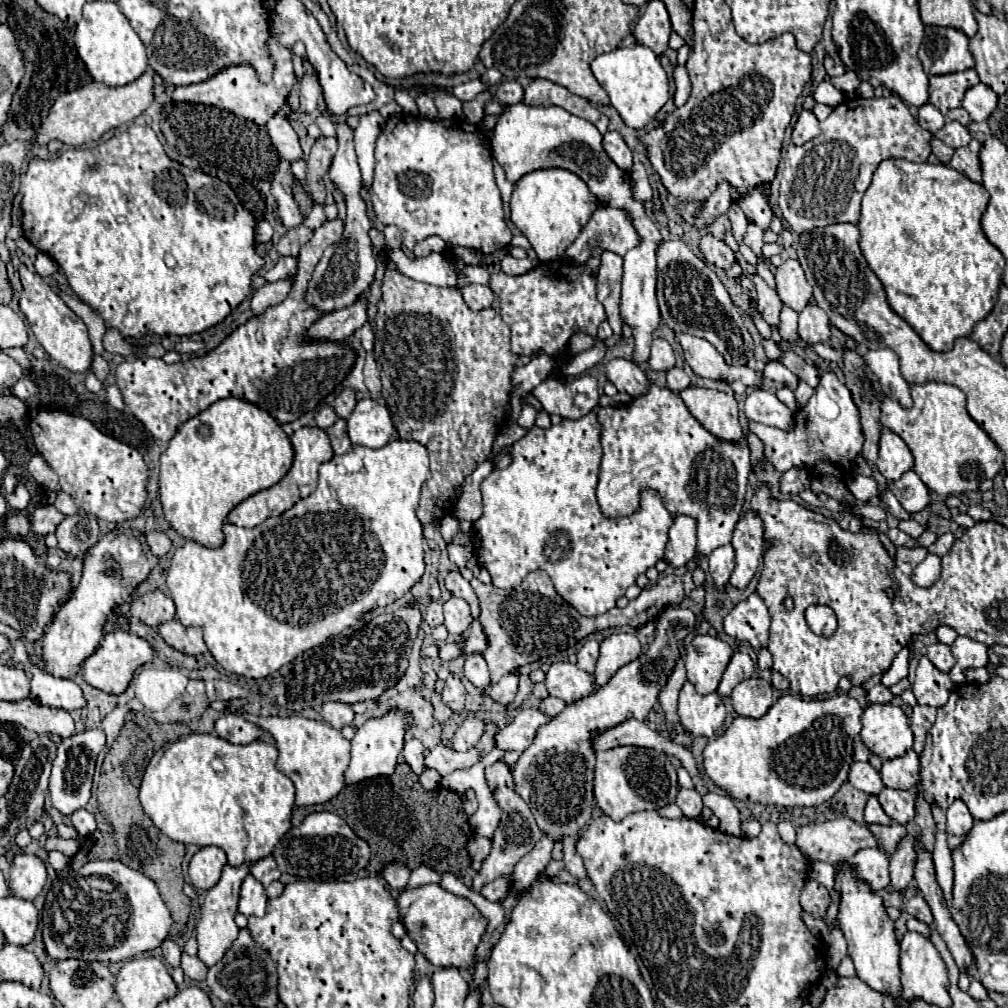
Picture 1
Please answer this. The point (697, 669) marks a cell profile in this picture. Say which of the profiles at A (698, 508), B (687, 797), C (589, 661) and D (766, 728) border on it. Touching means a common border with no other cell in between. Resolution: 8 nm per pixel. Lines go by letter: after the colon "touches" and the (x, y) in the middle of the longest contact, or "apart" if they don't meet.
A: apart
B: apart
C: apart
D: apart

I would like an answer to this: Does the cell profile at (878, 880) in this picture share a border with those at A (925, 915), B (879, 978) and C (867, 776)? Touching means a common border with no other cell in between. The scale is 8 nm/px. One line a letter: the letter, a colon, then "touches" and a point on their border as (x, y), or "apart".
A: apart
B: touches (858, 878)
C: apart

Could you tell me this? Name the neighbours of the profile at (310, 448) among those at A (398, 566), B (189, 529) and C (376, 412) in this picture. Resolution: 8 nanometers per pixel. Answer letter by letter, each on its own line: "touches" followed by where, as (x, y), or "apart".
A: touches (288, 508)
B: touches (271, 485)
C: apart

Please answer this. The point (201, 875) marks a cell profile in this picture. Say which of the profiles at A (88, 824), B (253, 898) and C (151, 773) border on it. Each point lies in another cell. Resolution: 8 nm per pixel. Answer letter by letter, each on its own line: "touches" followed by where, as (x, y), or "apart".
A: apart
B: apart
C: touches (219, 848)

